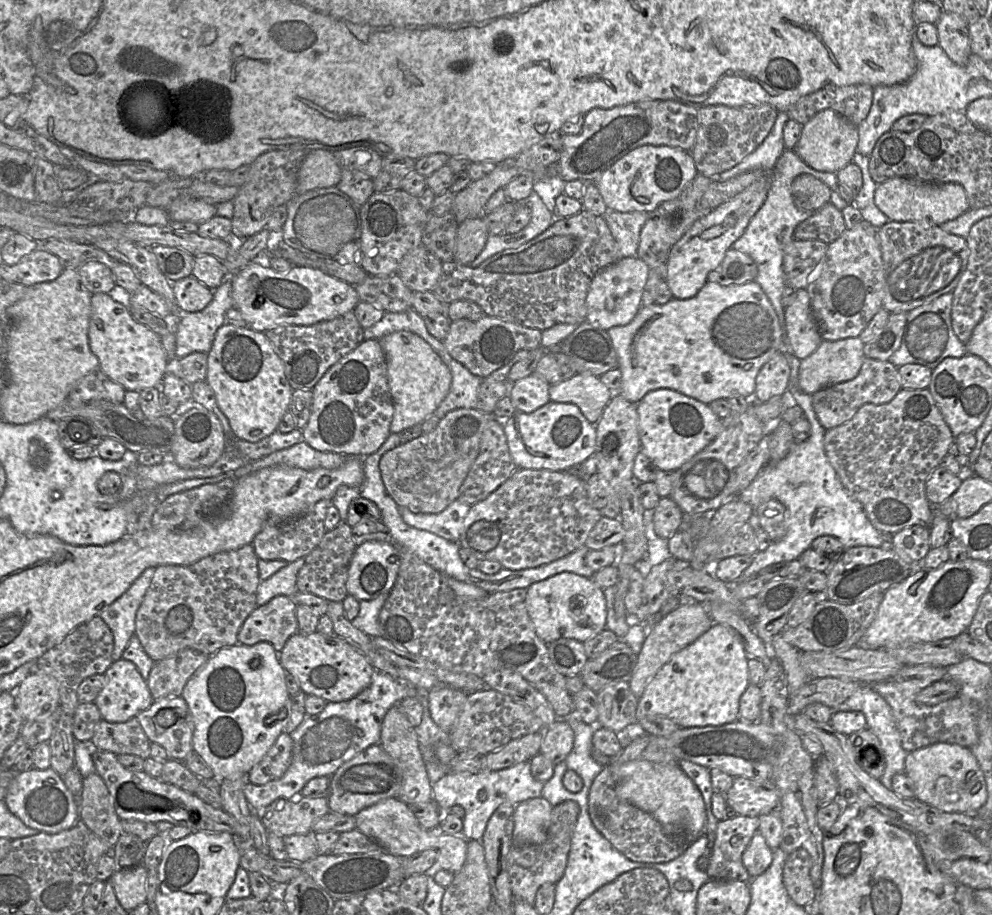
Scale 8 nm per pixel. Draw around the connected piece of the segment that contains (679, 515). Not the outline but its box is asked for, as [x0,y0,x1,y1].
[649,497,684,539]

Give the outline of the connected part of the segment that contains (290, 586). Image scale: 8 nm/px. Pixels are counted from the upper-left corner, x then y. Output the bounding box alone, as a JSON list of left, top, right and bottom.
[257,557,305,605]

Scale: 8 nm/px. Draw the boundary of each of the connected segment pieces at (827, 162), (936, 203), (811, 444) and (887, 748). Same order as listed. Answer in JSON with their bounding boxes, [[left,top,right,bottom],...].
[[793,109,857,173],[874,177,968,225],[730,351,889,587],[833,685,909,789]]

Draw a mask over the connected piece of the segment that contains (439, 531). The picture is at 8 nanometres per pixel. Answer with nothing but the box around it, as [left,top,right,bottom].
[399,499,470,543]

